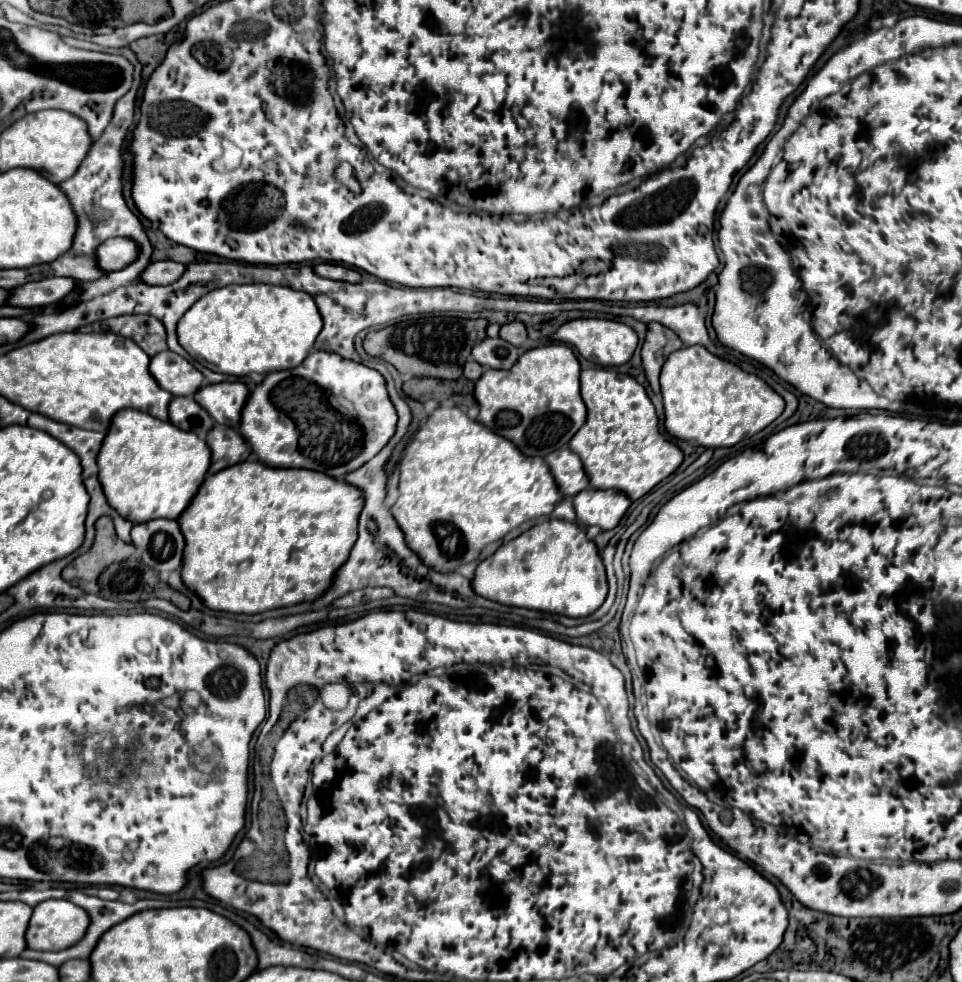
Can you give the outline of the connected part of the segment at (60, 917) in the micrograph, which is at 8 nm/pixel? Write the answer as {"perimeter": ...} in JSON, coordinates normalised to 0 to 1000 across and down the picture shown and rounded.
{"perimeter":[[[48,916],[35,925],[27,949],[29,965],[67,967],[81,961],[94,943],[91,929],[71,916]]]}

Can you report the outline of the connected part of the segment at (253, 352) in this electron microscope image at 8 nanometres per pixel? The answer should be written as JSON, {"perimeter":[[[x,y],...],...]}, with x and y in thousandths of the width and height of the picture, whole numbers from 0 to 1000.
{"perimeter":[[[256,289],[256,291],[233,291],[208,303],[187,324],[185,346],[187,352],[200,363],[200,367],[206,367],[216,377],[239,383],[256,383],[260,379],[281,381],[289,377],[308,375],[322,360],[333,336],[335,336],[335,324],[322,299],[295,291]]]}

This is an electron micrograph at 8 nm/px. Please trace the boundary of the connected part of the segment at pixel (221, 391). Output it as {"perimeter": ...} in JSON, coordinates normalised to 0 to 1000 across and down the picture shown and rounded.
{"perimeter":[[[229,389],[212,393],[202,407],[216,418],[225,432],[245,436],[249,432],[252,415],[260,403],[260,397],[252,389]]]}

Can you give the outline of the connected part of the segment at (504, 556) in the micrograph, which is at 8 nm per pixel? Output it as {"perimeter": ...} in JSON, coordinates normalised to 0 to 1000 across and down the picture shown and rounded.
{"perimeter":[[[578,527],[555,534],[501,570],[495,578],[491,599],[495,605],[526,617],[586,625],[593,629],[613,627],[626,617],[632,605],[630,582],[620,554],[609,548],[609,540],[601,532]]]}

